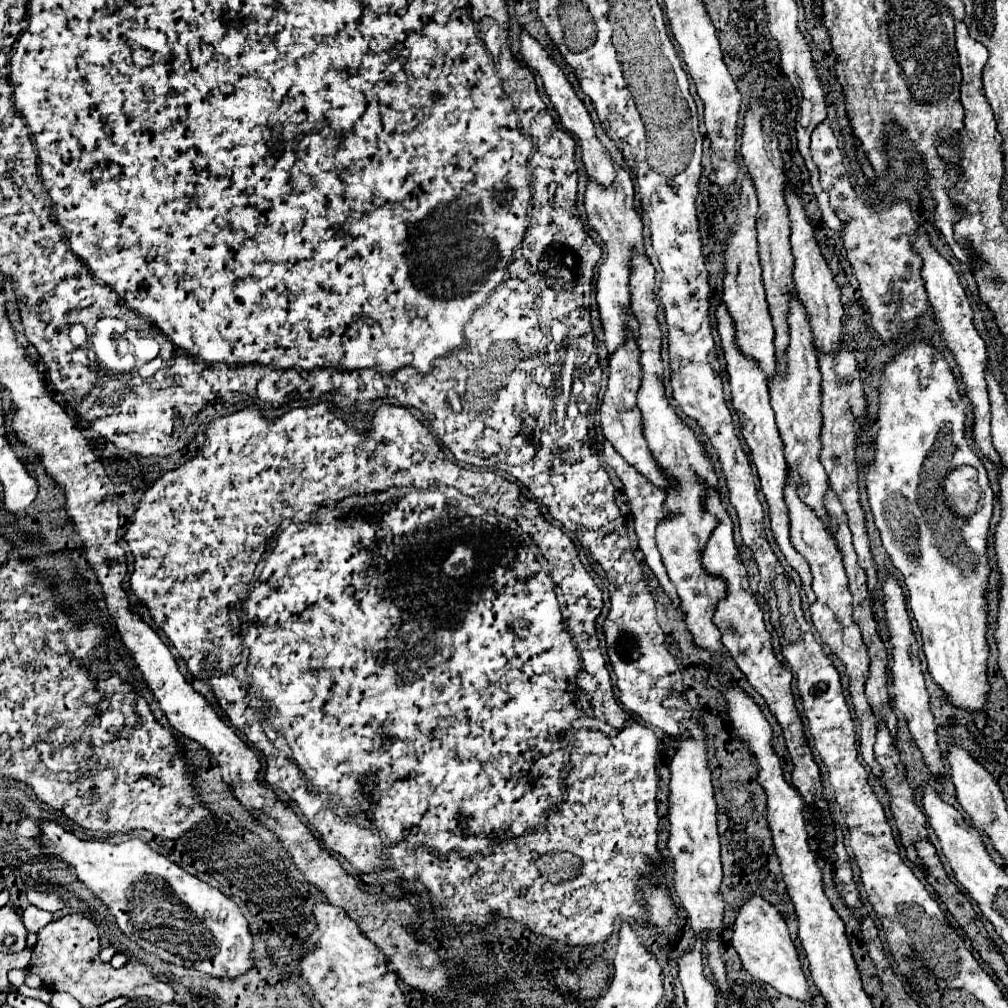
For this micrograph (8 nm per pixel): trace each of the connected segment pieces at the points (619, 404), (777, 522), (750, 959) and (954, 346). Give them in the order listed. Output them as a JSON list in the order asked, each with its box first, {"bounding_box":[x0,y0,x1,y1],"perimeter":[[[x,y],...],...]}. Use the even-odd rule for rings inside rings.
[{"bounding_box":[601,335,667,487],"perimeter":[[[627,335],[625,343],[609,357],[609,383],[607,391],[603,395],[601,403],[601,429],[607,441],[617,449],[617,453],[623,455],[623,459],[641,471],[643,477],[647,477],[657,487],[667,487],[667,479],[659,475],[659,467],[655,467],[655,459],[651,459],[651,451],[647,447],[647,441],[643,439],[641,427],[639,427],[639,409],[635,407],[635,395],[639,389],[639,349],[635,347],[633,335]]]},{"bounding_box":[717,301,815,599],"perimeter":[[[725,301],[717,303],[717,331],[721,337],[721,347],[725,351],[725,361],[727,361],[727,373],[729,373],[729,387],[731,387],[731,395],[733,395],[733,407],[739,415],[739,423],[741,423],[741,433],[749,445],[751,451],[751,461],[757,467],[759,479],[761,479],[761,491],[765,493],[767,505],[769,505],[769,517],[771,517],[771,529],[775,535],[775,541],[779,545],[779,549],[783,551],[785,559],[789,561],[789,565],[801,575],[803,581],[803,589],[807,593],[809,599],[815,599],[815,595],[811,595],[809,589],[809,573],[807,573],[807,563],[805,559],[795,553],[795,549],[791,547],[789,541],[789,523],[787,523],[787,507],[783,503],[783,479],[785,475],[785,457],[783,457],[783,441],[781,435],[777,431],[777,423],[775,423],[775,413],[771,411],[769,405],[769,395],[767,395],[767,375],[763,373],[763,369],[759,367],[759,363],[747,355],[741,353],[741,349],[737,347],[737,329],[735,329],[735,321],[729,315],[729,309],[725,305]]]},{"bounding_box":[731,895,811,1001],"perimeter":[[[751,895],[749,899],[745,899],[741,903],[741,907],[737,911],[737,917],[735,917],[731,943],[733,943],[735,951],[739,953],[743,967],[755,979],[761,979],[761,981],[769,983],[771,987],[775,987],[783,995],[789,995],[789,997],[799,999],[799,1001],[809,1001],[811,991],[809,991],[807,979],[805,979],[805,975],[801,971],[799,955],[797,955],[797,951],[793,947],[791,937],[789,937],[785,919],[761,895]]]},{"bounding_box":[909,227,999,465],"perimeter":[[[919,227],[917,233],[913,233],[909,241],[911,241],[911,249],[921,257],[921,277],[923,277],[923,283],[925,283],[925,289],[929,295],[929,303],[935,307],[935,317],[937,317],[941,335],[943,335],[947,347],[955,355],[955,361],[957,361],[961,375],[963,375],[967,397],[973,405],[973,415],[975,415],[973,437],[975,437],[975,443],[983,451],[985,457],[989,457],[995,465],[999,465],[999,455],[993,449],[991,435],[989,435],[989,397],[987,397],[987,383],[985,383],[987,349],[985,349],[985,341],[979,337],[979,333],[973,325],[973,309],[969,305],[967,293],[965,293],[955,269],[931,247],[929,237],[927,237],[923,227]]]}]

